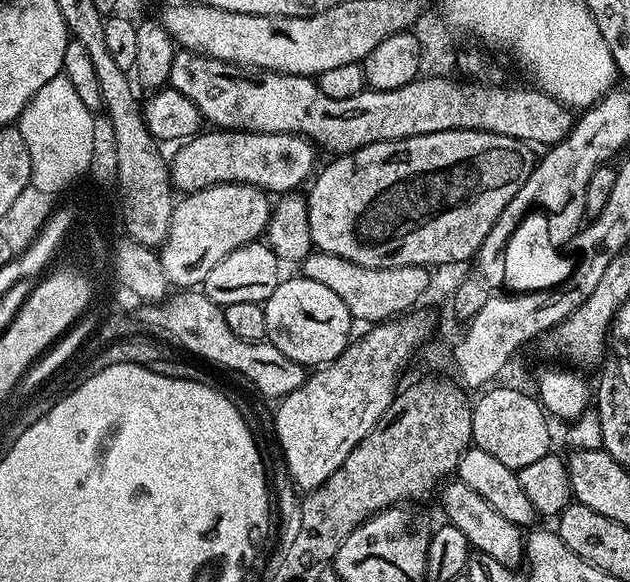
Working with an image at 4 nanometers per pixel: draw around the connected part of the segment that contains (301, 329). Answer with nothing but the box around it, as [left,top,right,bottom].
[263,274,352,366]

